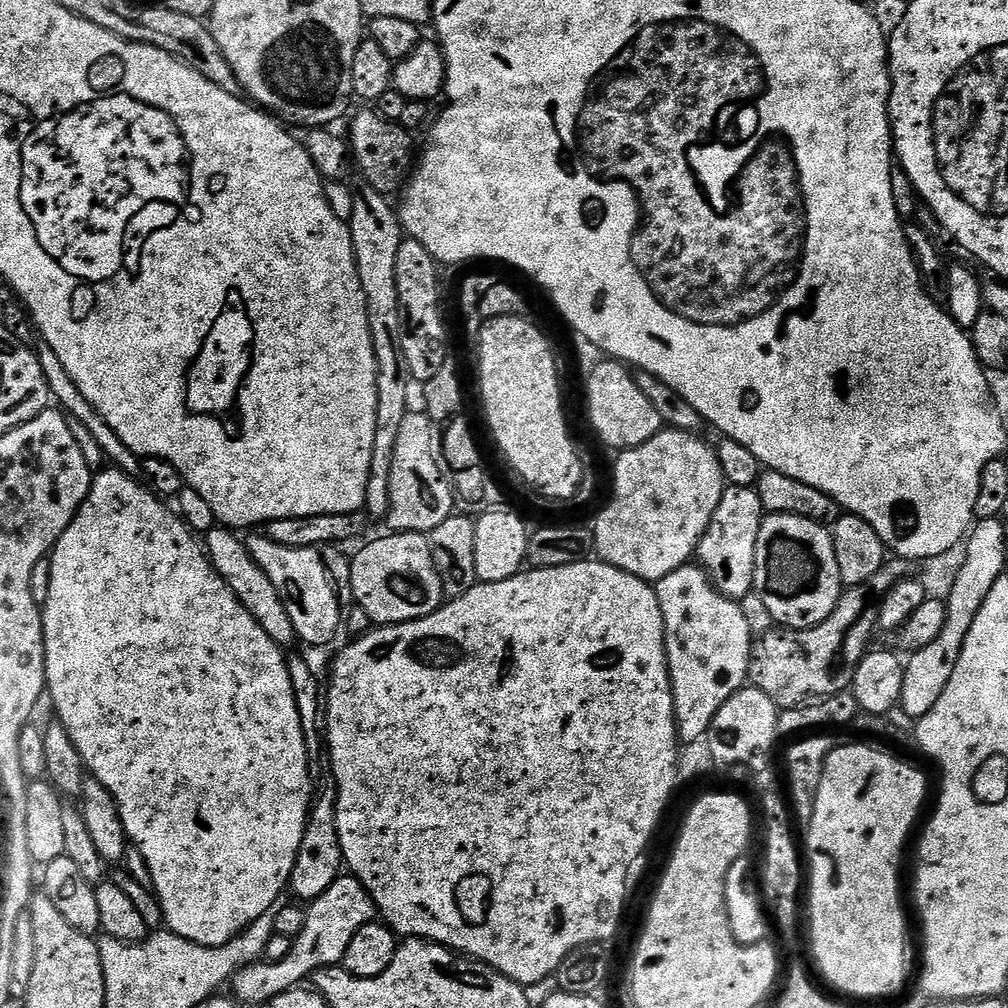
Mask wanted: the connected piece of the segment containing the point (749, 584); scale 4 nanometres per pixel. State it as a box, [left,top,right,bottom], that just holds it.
[698,487,766,602]

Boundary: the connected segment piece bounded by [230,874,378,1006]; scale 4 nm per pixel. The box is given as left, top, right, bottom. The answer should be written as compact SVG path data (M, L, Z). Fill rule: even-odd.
M342 874L317 900L311 901L306 908L306 926L302 926L302 934L292 941L290 954L282 962L257 962L246 965L232 977L231 995L241 1005L256 1004L263 1006L267 1000L273 1000L278 994L303 985L307 978L315 977L320 968L331 968L339 965L346 954L346 946L350 946L350 938L362 926L373 923L377 919L374 898L362 886L362 882L351 874Z

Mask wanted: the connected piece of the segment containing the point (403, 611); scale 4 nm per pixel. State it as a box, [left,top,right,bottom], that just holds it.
[351,532,445,625]

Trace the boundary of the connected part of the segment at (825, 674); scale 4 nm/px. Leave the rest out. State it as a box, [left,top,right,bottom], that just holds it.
[751,558,914,710]

